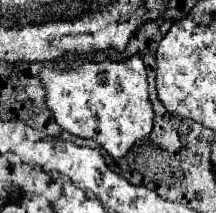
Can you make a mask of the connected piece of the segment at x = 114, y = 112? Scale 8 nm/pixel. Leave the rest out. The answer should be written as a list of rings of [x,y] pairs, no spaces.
[[[138,54],[124,62],[84,62],[78,70],[58,72],[44,68],[46,102],[58,126],[66,132],[96,140],[112,158],[122,158],[138,140],[150,136],[154,128],[154,108],[148,96],[146,66]]]

